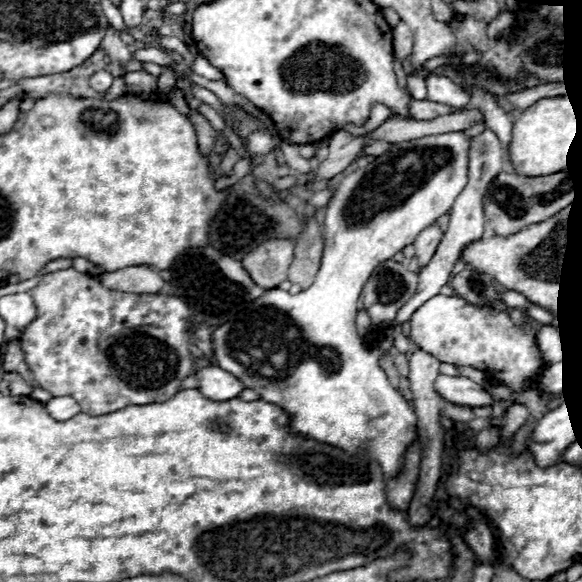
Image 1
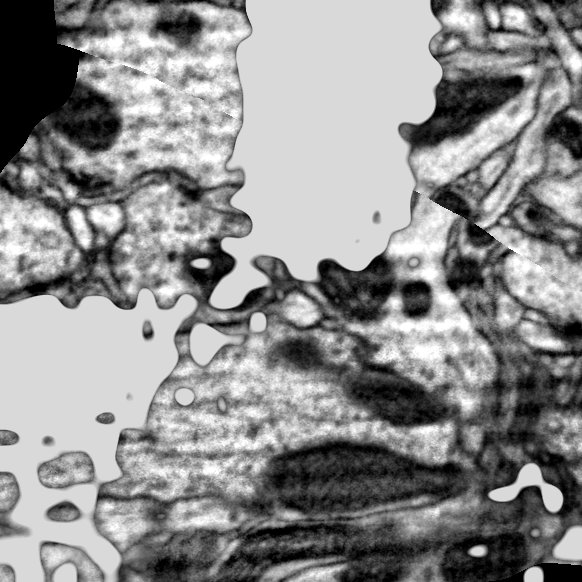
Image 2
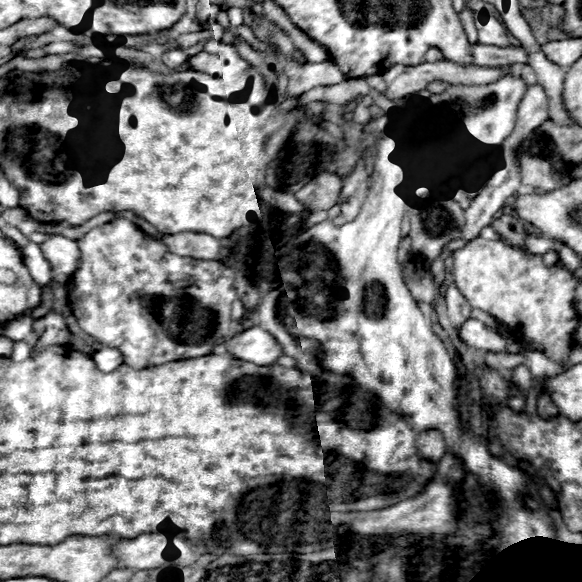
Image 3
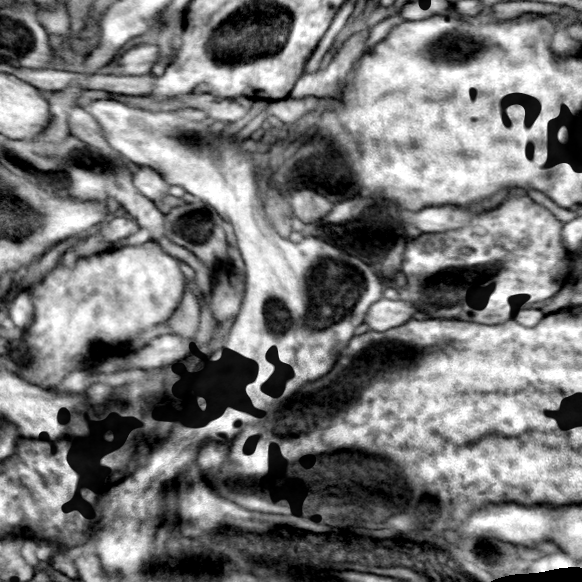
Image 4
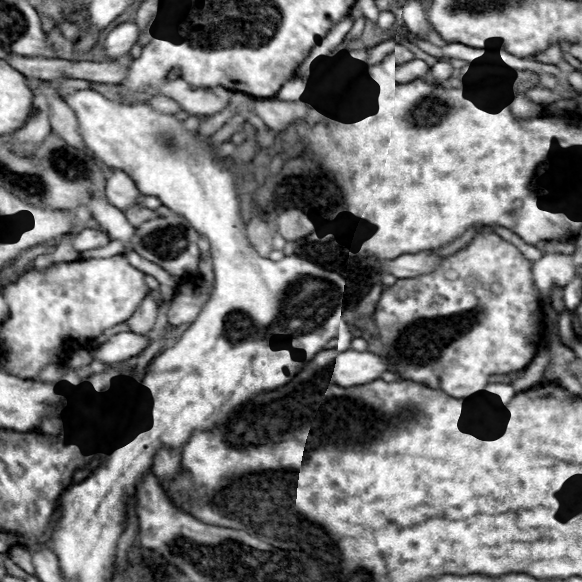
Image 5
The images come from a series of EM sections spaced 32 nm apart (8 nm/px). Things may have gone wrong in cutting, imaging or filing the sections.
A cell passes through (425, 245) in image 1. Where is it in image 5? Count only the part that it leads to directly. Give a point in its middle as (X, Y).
(120, 193)

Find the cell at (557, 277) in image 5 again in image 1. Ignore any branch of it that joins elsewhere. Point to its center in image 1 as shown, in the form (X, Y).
(18, 310)

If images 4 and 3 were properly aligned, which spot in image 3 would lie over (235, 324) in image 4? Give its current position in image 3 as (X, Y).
(417, 310)

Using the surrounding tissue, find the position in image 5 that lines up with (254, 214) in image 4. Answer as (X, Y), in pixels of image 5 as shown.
(234, 232)

